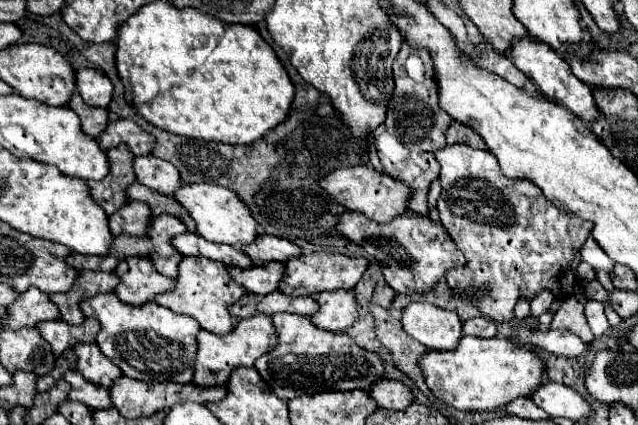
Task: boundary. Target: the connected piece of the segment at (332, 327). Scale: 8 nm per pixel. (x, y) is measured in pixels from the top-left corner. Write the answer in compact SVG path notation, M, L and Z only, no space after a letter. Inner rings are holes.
M325 291L315 299L319 303L319 311L309 315L313 325L337 333L357 321L357 303L351 291Z

